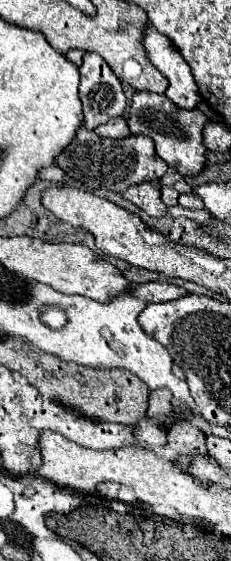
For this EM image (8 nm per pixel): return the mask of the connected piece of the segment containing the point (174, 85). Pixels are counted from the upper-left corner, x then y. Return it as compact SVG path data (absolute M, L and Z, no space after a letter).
M151 21L147 23L143 33L143 47L147 51L149 61L169 79L169 87L165 95L175 105L183 109L193 109L197 105L199 93L197 93L195 79L191 75L191 67L181 57L177 47L165 35L161 35Z

